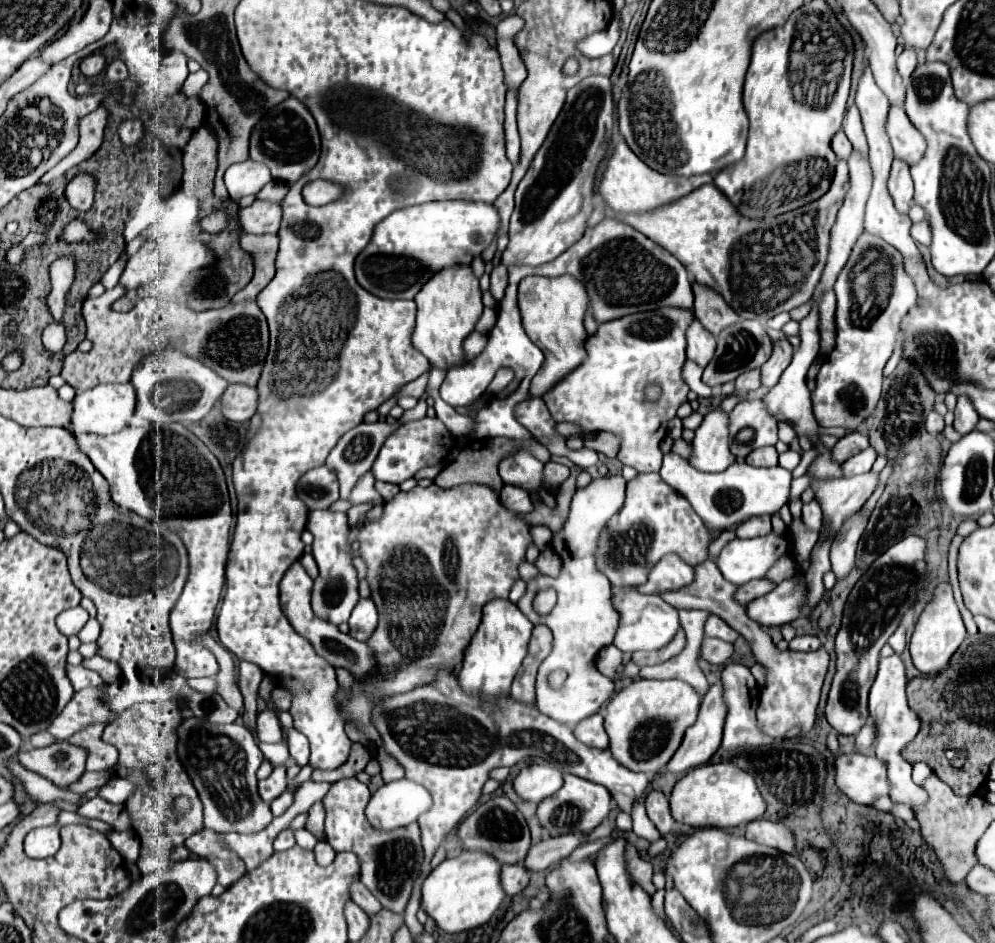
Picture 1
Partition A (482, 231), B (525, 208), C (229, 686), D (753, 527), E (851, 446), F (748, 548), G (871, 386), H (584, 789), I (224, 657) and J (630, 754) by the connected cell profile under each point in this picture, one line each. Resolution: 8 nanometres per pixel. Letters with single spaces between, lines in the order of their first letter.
A
B
C I
D
E
F
G
H
J

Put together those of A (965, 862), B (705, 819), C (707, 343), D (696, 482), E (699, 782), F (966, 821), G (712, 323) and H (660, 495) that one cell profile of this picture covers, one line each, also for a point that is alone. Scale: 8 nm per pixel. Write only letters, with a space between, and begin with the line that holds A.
A F
B E
C
D
G
H

